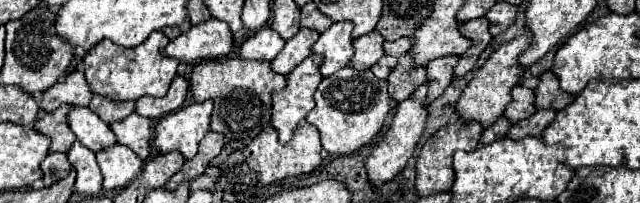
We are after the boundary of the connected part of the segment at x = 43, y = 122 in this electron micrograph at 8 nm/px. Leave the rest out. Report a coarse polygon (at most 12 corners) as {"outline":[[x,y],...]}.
{"outline":[[70,105],[44,113],[34,129],[50,137],[50,151],[68,151],[74,133],[66,125]]}

